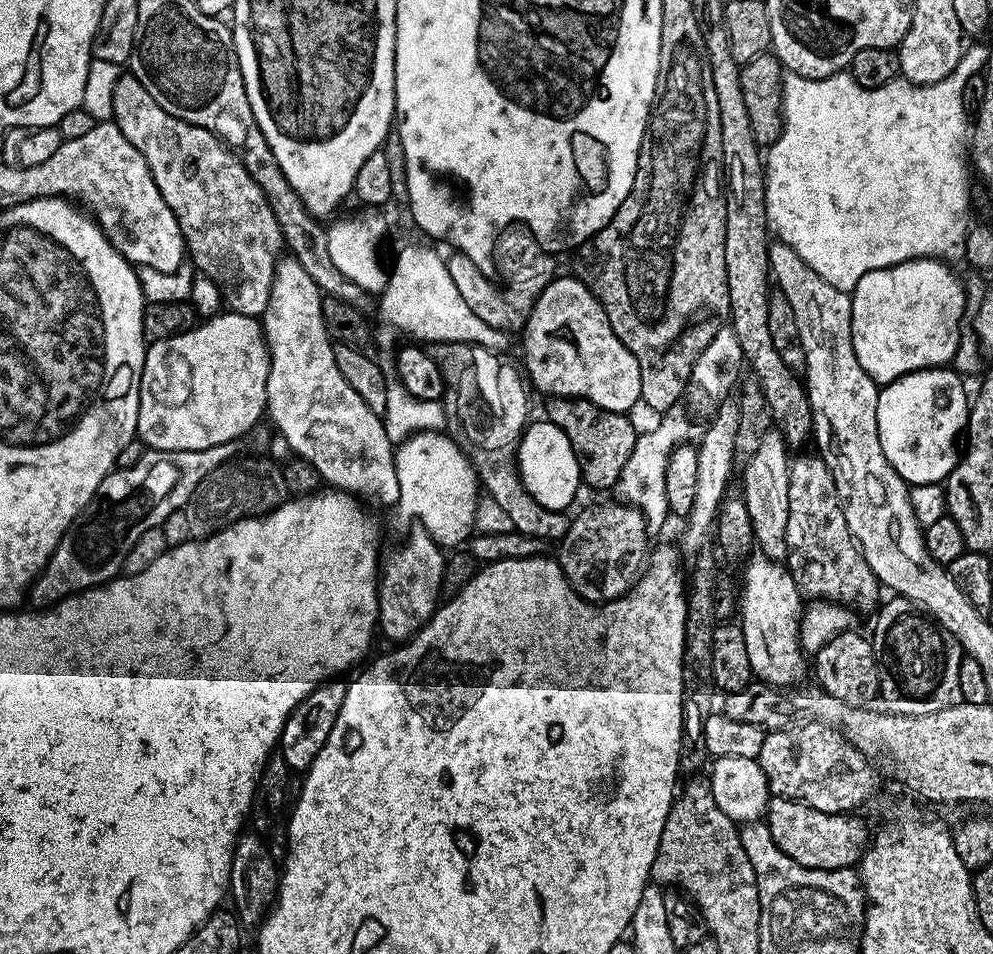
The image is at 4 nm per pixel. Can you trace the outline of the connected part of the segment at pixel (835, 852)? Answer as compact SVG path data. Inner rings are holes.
M772 798L766 809L766 823L774 842L803 868L851 868L857 865L869 845L870 832L856 814L823 812L798 800Z

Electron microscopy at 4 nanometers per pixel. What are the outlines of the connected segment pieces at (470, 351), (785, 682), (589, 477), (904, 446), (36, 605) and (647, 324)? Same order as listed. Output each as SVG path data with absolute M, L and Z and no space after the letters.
M446 342L432 344L430 351L444 375L442 403L448 419L447 435L468 455L468 460L476 468L483 491L494 498L498 506L503 507L515 531L530 534L530 538L545 542L563 540L568 533L569 517L564 512L552 512L539 504L526 490L519 471L496 468L496 452L502 451L504 444L519 445L530 420L529 389L526 387L525 377L516 373L514 365L499 360L496 357L499 355L493 349L484 348L481 344Z
M756 554L751 557L743 565L744 568L744 584L742 580L742 587L738 592L738 623L740 629L742 630L742 634L746 638L746 655L750 657L750 666L752 667L753 677L757 681L764 681L765 684L777 685L777 686L796 686L801 683L800 680L804 676L804 671L809 671L810 664L808 664L804 659L806 659L805 653L802 651L800 647L800 618L802 615L802 597L800 594L800 588L794 582L794 578L792 577L791 572L788 571L787 567L783 563L777 562L775 560L768 559L767 556L763 554Z
M552 398L547 403L546 419L558 426L566 438L570 438L570 446L576 451L581 481L587 487L589 484L592 488L615 489L618 474L622 474L622 466L626 466L630 450L634 450L636 445L638 428L628 421L629 417L625 413L611 412L589 400Z
M948 366L939 368L923 368L917 372L911 372L905 376L899 376L894 382L883 385L878 394L878 438L882 442L882 454L886 454L886 462L894 466L894 470L904 479L905 484L915 486L917 484L940 484L947 481L948 475L954 470L958 459L958 448L956 452L956 439L961 439L968 423L968 409L970 407L970 392L964 389L965 377L960 372Z
M232 441L207 447L206 450L186 450L185 452L148 450L142 458L138 458L138 462L134 462L134 466L116 468L109 472L106 478L102 478L96 496L85 506L83 512L78 514L78 518L58 542L46 567L32 581L32 587L26 593L27 603L36 610L52 608L61 600L65 600L67 596L75 596L78 592L84 592L88 588L97 588L100 584L107 584L109 580L116 579L121 575L124 559L126 554L130 554L134 542L138 542L138 538L142 538L146 530L161 527L164 520L170 518L170 514L181 511L192 499L200 480L206 478L206 474L235 459L239 453L238 447L240 447L239 443Z
M662 36L656 99L653 100L648 113L648 128L644 132L642 146L638 154L634 186L626 193L622 206L616 208L614 215L608 217L606 223L602 224L598 231L593 232L588 240L583 241L575 249L574 255L576 257L572 260L573 269L571 268L571 271L576 279L583 282L598 298L602 310L606 310L606 318L610 322L614 334L618 334L618 338L626 346L626 350L630 350L630 354L634 354L634 358L638 358L641 378L658 376L660 370L664 368L664 364L660 364L660 362L666 362L666 358L674 350L678 350L678 346L684 342L684 338L688 334L694 334L696 330L702 330L702 326L710 324L710 316L706 312L702 312L704 306L712 306L712 308L730 306L730 290L726 282L726 181L724 179L724 159L722 158L722 130L716 130L716 132L712 130L710 92L714 92L714 90L708 90L708 88L714 88L714 84L710 84L710 58L706 44L702 44L698 48L694 46L694 38Z

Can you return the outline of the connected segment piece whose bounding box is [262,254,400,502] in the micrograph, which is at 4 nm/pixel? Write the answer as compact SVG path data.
M288 254L277 260L270 302L262 317L264 340L272 358L266 382L267 419L272 419L280 427L277 428L279 435L286 438L291 451L314 466L325 485L361 497L381 496L384 500L399 501L400 487L392 439L386 434L381 413L370 410L370 406L366 406L366 402L362 402L362 398L355 393L354 386L342 378L342 370L338 370L336 350L324 321L324 301L319 286L295 256Z

